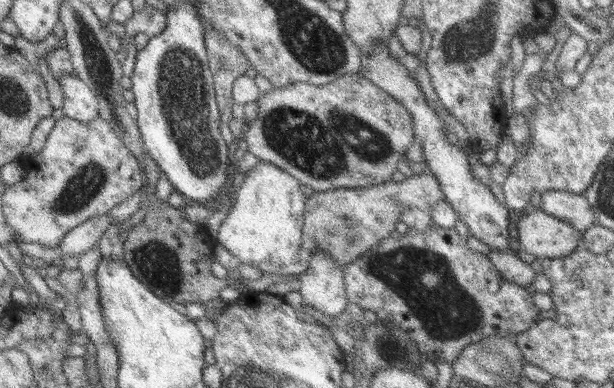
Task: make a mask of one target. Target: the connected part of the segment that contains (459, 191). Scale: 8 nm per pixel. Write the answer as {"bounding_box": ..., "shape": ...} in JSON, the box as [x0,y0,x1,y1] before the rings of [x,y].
{"bounding_box":[359,44,511,251],"shape":[[[378,44],[372,55],[363,59],[359,73],[362,77],[373,83],[378,89],[389,95],[394,101],[403,105],[412,120],[412,135],[414,142],[422,148],[422,156],[429,171],[441,187],[445,202],[451,206],[455,215],[471,235],[485,243],[490,251],[505,250],[511,251],[508,247],[509,235],[507,234],[508,211],[506,207],[495,199],[487,186],[482,185],[469,174],[469,165],[467,164],[467,155],[459,147],[447,143],[447,135],[443,131],[443,125],[434,115],[432,109],[427,106],[425,97],[413,79],[413,75],[407,72],[399,63],[389,56],[385,44]]]}

